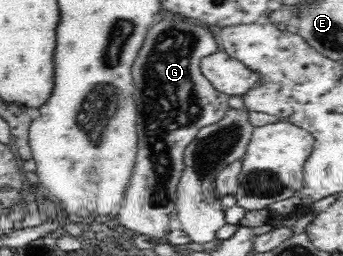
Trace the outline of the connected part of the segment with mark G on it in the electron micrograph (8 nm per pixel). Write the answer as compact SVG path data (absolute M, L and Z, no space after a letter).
M166 16L164 19L166 21L148 29L144 45L132 66L131 73L135 83L133 100L137 107L137 159L120 213L115 216L118 218L119 227L125 228L126 232L158 239L166 237L166 233L170 231L170 213L176 210L176 186L182 175L186 146L196 137L201 127L218 121L229 106L229 97L216 91L199 68L202 57L221 50L214 35L206 33L202 27L196 27L181 17Z

